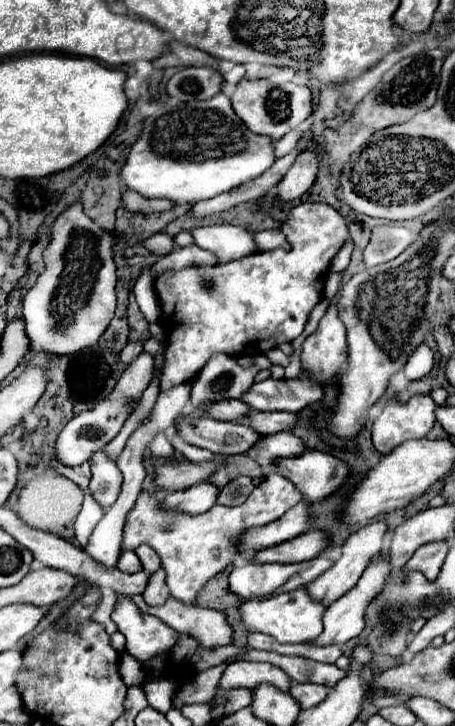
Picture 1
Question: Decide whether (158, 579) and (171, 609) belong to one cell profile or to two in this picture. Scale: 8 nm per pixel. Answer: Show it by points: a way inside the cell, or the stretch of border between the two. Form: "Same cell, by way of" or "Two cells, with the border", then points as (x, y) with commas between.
Two cells, with the border (143, 594), (144, 600), (149, 605), (152, 606), (162, 605), (171, 595)

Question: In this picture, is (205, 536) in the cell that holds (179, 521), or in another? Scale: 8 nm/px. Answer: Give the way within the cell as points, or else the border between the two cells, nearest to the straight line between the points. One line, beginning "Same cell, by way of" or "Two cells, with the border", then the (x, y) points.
Same cell, by way of (191, 534)

